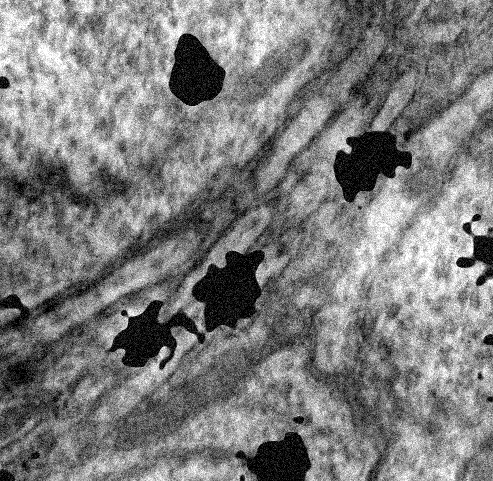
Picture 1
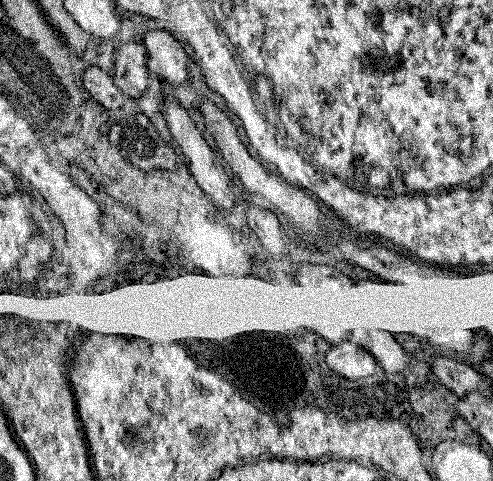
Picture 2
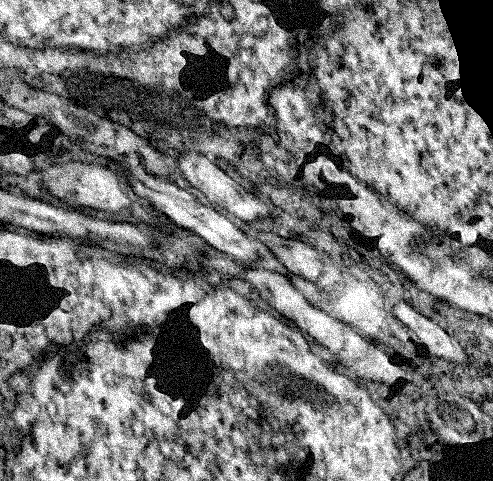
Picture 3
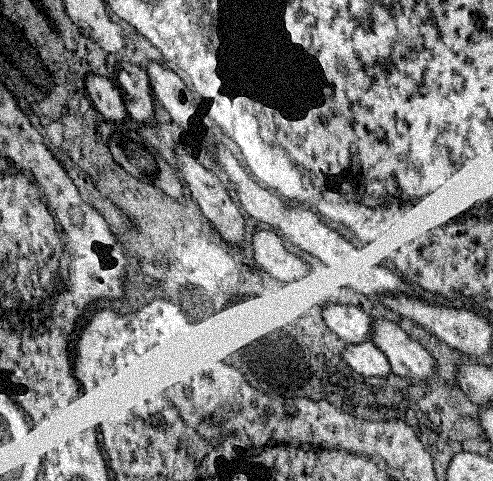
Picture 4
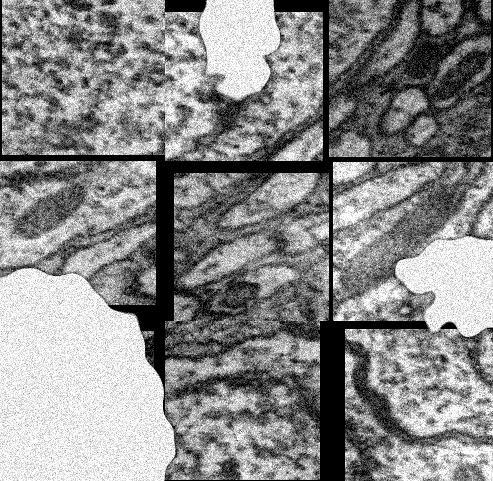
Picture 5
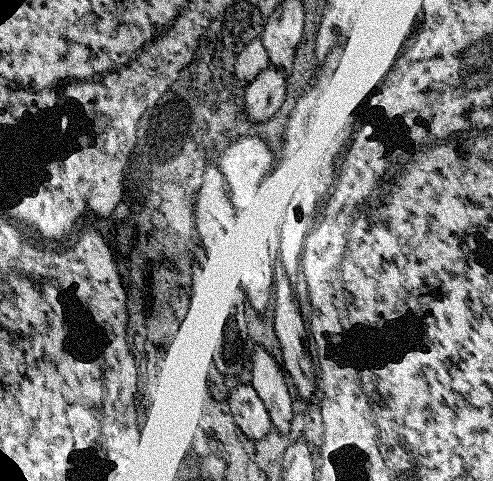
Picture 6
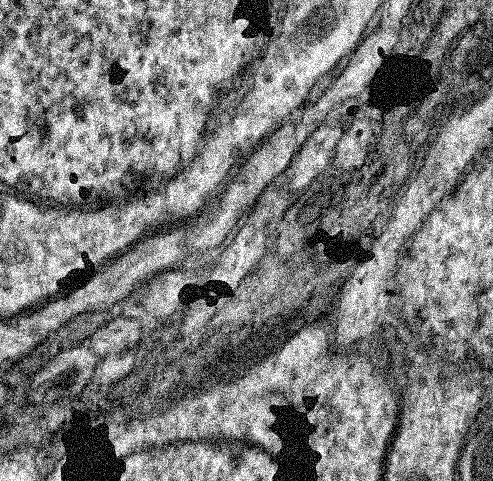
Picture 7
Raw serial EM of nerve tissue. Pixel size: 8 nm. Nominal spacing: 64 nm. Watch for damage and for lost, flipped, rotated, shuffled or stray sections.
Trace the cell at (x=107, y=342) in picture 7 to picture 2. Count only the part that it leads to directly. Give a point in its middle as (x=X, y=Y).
(x=322, y=282)

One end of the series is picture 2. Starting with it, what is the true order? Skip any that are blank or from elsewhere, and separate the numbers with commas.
2, 4, 6, 7, 5, 1, 3

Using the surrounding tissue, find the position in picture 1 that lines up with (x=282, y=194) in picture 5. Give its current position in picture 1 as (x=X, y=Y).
(x=183, y=251)

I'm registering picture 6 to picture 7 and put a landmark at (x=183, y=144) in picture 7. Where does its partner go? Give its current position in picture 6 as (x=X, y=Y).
(x=360, y=277)

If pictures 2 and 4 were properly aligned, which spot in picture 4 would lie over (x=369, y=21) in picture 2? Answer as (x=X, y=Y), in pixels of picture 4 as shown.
(x=359, y=24)

